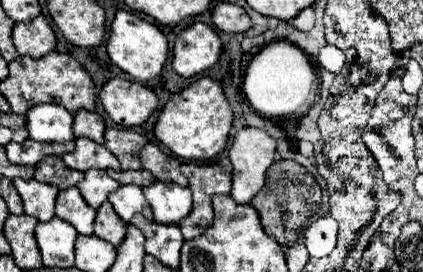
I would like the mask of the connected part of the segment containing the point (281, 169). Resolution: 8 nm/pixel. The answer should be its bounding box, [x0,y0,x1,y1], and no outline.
[251,161,321,247]

